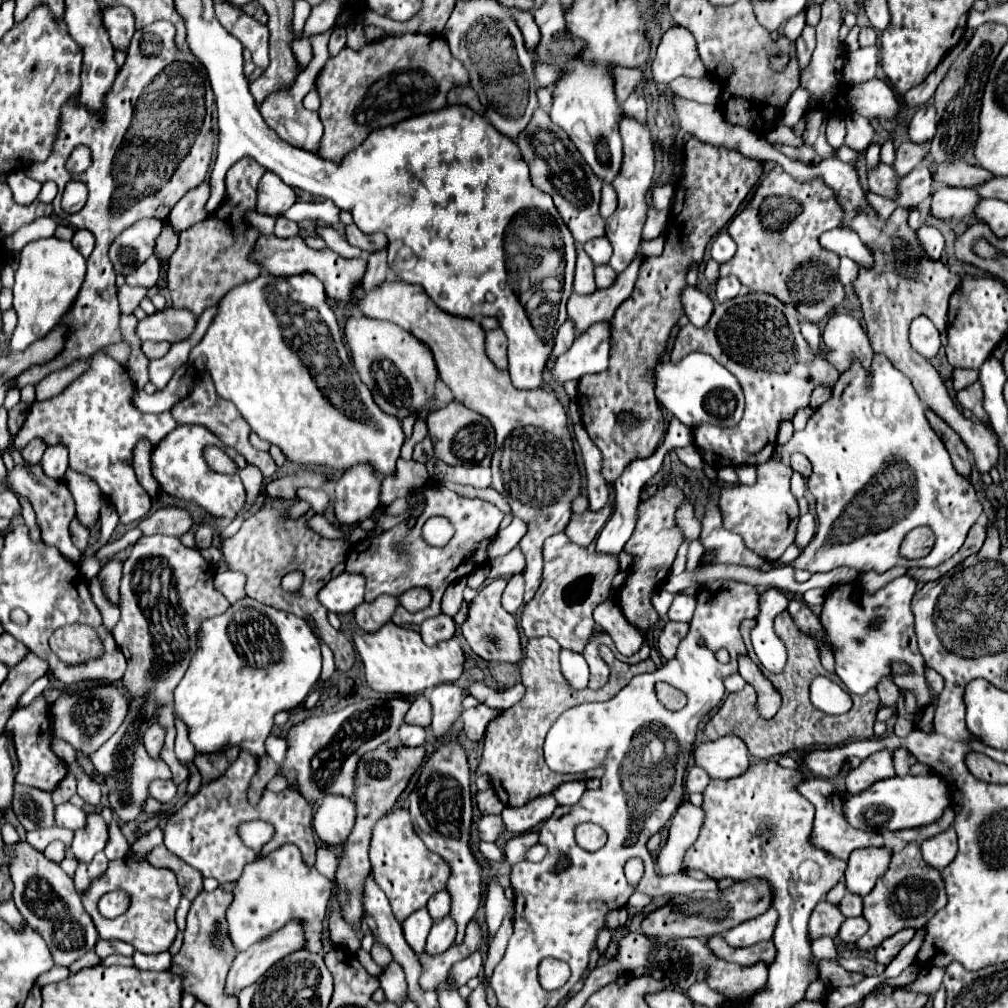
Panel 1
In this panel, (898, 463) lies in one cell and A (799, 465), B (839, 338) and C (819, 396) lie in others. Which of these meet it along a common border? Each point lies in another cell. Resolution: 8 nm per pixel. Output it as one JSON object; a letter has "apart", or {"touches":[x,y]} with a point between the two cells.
{"A":{"touches":[806,458]},"B":{"touches":[850,361]},"C":{"touches":[827,400]}}

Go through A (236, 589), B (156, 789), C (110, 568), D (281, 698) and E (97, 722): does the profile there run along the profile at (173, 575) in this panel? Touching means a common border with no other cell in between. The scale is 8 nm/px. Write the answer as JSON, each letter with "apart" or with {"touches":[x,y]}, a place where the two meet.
{"A":{"touches":[219,590]},"B":{"touches":[148,785]},"C":{"touches":[120,581]},"D":{"touches":[196,650]},"E":{"touches":[121,722]}}

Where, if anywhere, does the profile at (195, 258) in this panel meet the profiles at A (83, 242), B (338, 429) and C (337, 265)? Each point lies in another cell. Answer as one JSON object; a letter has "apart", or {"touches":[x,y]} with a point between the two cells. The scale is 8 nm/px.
{"A":"apart","B":{"touches":[237,286]},"C":{"touches":[252,259]}}

